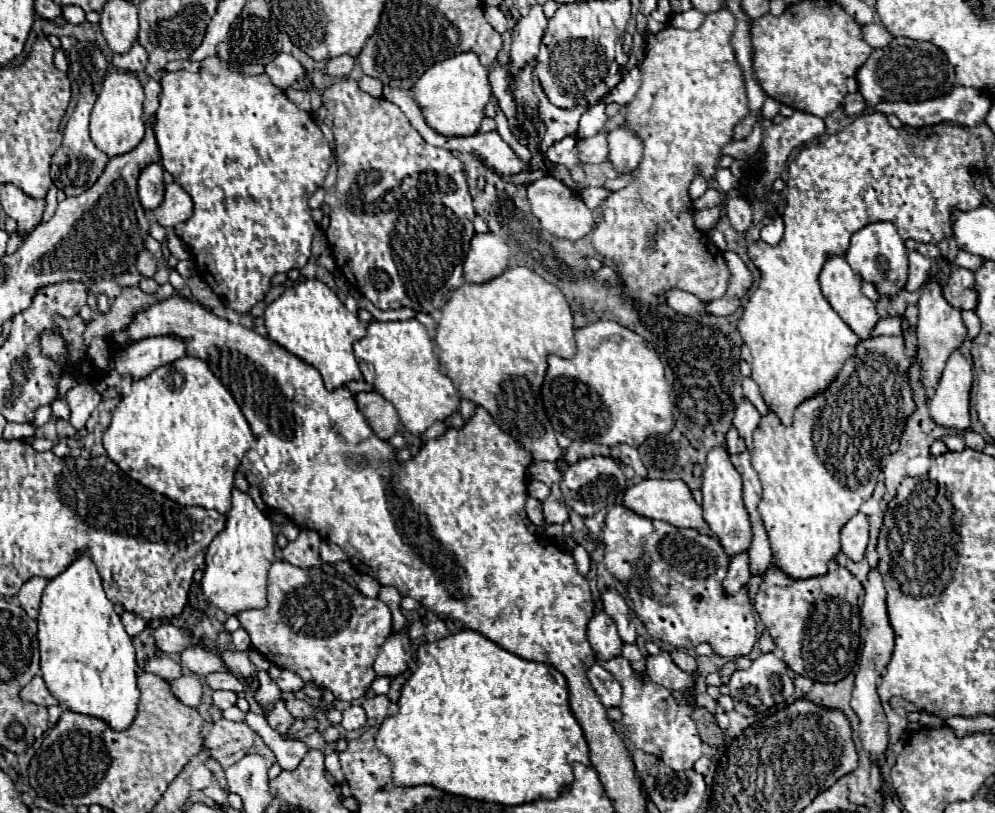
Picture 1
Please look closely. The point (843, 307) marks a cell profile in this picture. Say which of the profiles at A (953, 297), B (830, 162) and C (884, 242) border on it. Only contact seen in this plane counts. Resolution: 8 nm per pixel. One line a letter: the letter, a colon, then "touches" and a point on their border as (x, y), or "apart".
A: apart
B: touches (828, 301)
C: touches (852, 268)

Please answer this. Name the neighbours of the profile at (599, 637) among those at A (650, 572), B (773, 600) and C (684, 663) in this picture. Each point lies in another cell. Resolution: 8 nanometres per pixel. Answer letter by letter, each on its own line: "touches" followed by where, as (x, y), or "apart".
A: apart
B: apart
C: apart

